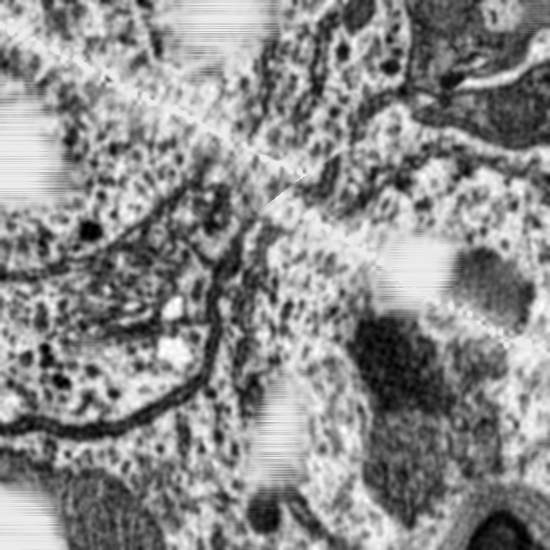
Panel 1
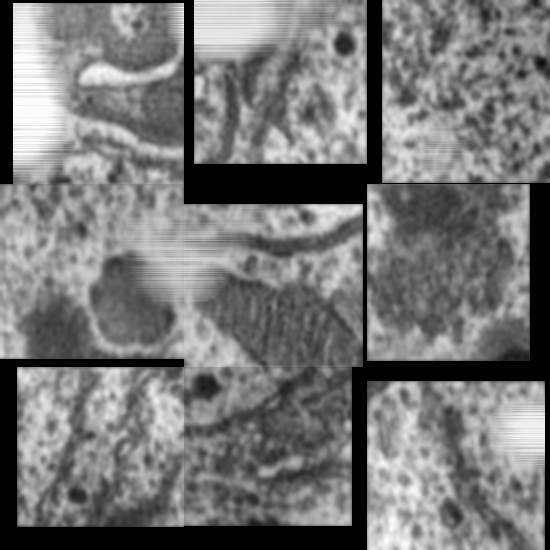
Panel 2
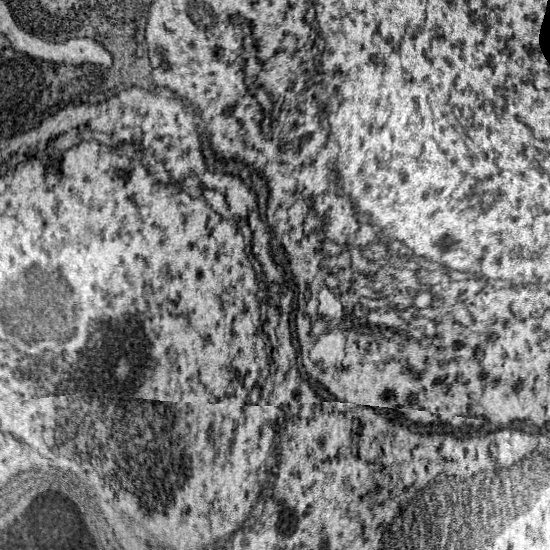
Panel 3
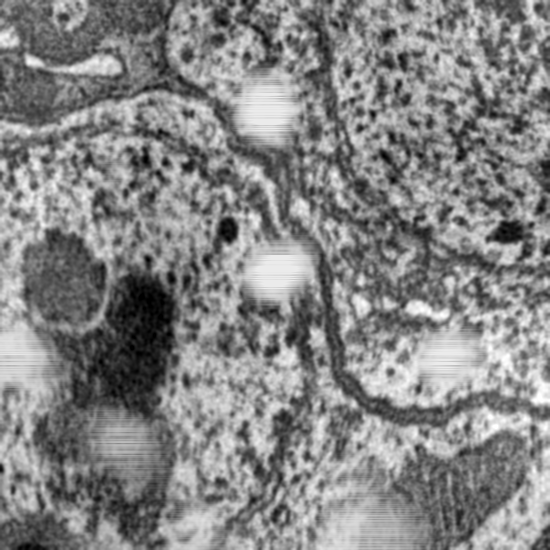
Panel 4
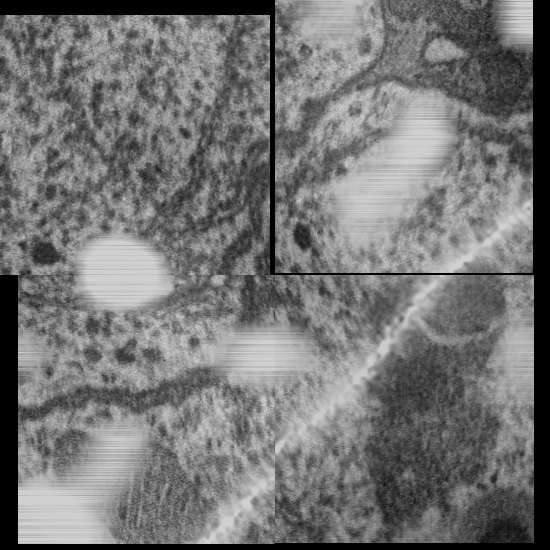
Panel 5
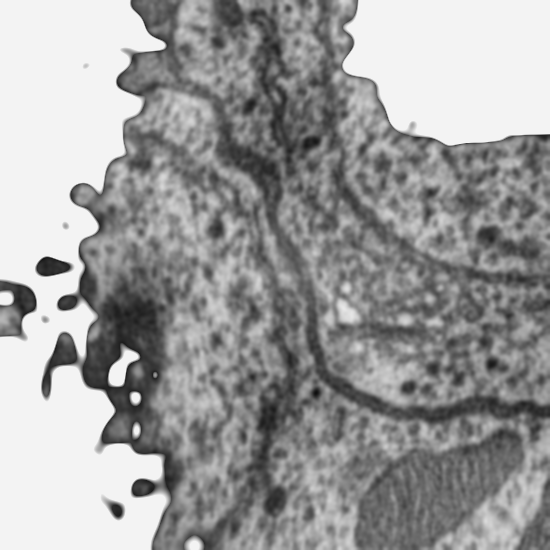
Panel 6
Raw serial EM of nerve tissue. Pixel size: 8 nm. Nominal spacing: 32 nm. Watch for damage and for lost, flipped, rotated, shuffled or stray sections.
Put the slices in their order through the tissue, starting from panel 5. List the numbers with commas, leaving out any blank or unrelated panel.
5, 4, 2, 6, 3, 1

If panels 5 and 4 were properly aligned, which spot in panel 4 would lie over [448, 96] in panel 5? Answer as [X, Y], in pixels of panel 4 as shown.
[91, 105]

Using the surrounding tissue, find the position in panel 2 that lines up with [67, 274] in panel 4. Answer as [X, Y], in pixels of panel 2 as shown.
[127, 298]

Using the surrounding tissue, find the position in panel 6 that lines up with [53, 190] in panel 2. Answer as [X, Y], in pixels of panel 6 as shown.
[130, 182]

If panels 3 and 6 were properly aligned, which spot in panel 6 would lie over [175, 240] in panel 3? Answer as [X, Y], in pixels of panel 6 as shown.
[185, 232]

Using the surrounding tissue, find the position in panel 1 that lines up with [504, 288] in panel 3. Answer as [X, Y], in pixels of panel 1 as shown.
[32, 278]

